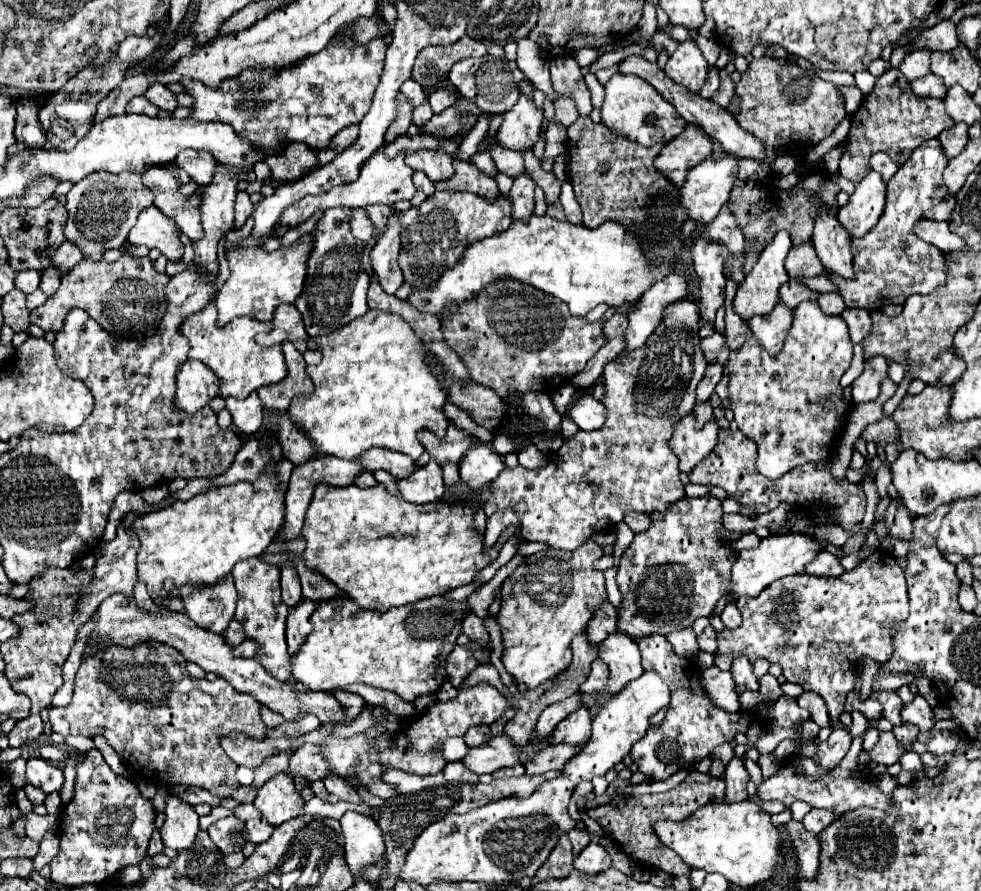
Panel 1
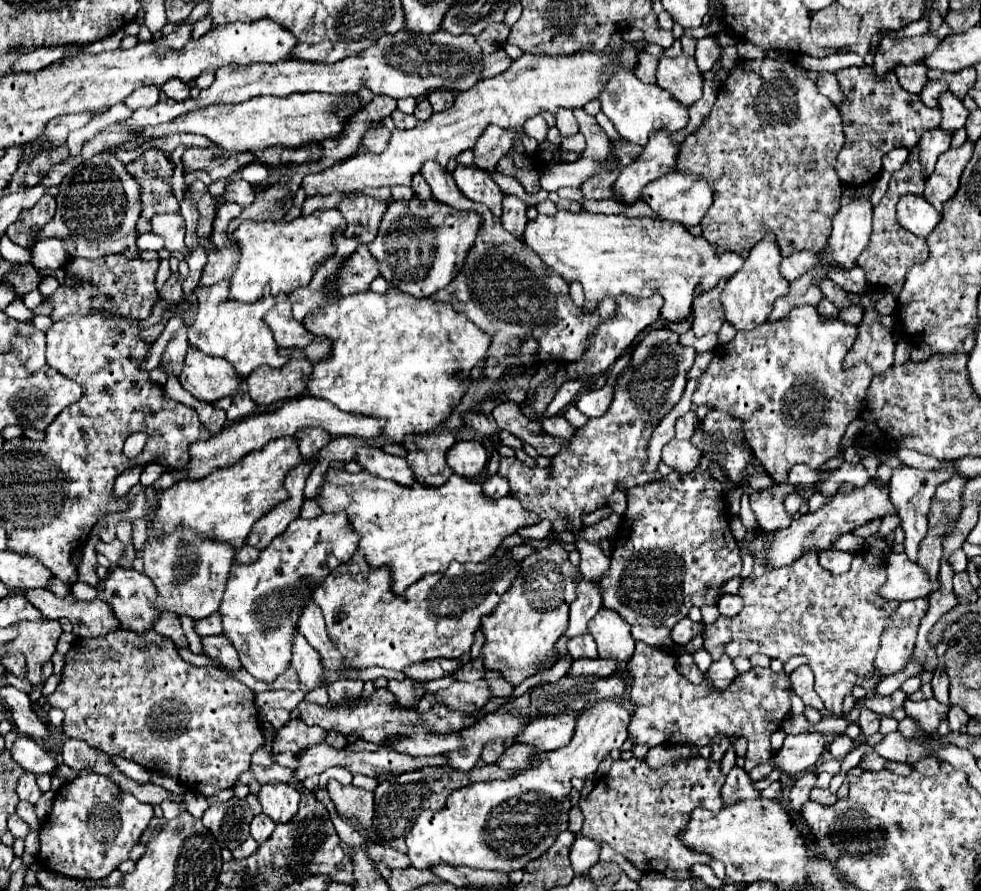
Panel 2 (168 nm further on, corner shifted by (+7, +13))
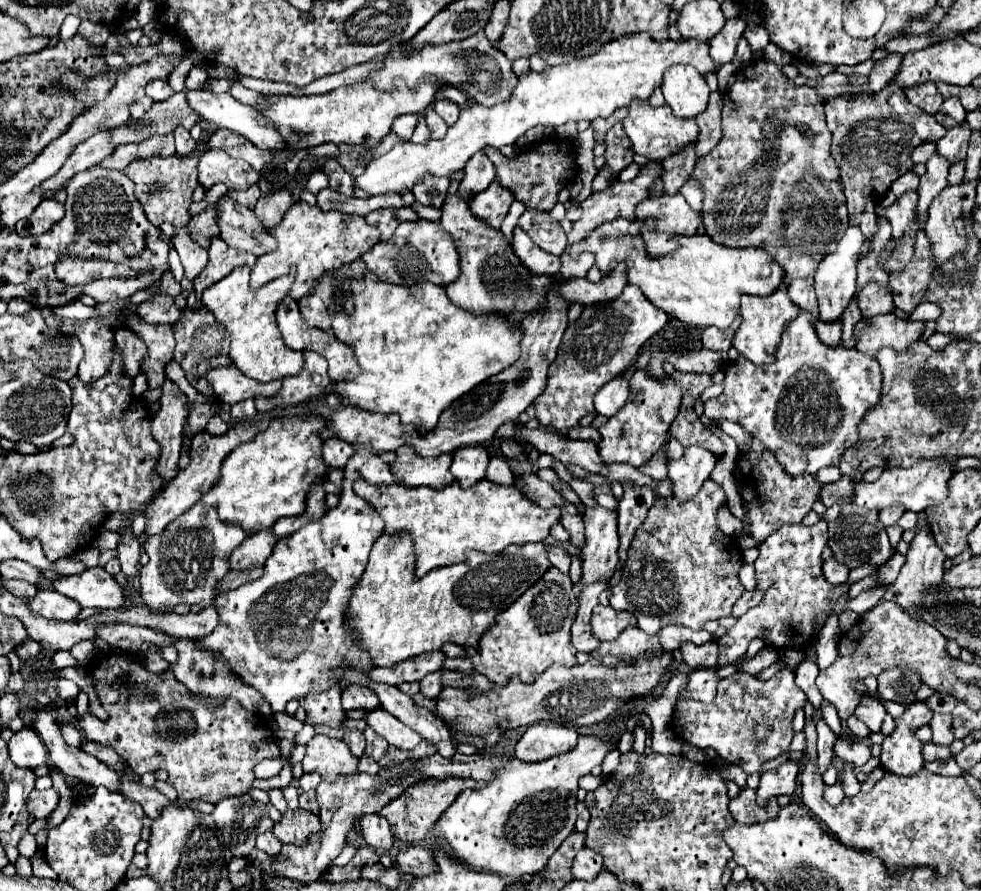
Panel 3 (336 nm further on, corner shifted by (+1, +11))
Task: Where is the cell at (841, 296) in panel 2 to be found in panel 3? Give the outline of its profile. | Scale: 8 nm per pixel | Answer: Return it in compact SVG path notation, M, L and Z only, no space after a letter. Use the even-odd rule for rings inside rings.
M887 313L861 319L855 327L855 335L859 335L859 349L873 357L881 347L907 349L907 345L923 335L923 329L923 321L903 321L897 315Z

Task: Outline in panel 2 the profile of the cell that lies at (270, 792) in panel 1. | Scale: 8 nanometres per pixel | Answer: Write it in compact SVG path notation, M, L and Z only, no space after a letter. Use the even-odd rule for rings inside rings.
M273 781L261 785L257 799L267 817L271 817L275 823L287 823L297 813L301 793L289 783Z

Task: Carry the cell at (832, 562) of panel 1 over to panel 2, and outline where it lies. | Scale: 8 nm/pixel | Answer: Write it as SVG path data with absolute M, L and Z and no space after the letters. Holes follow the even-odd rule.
M829 549L829 551L819 553L819 563L823 569L827 569L831 573L845 573L845 571L849 571L851 557L853 557L851 553Z

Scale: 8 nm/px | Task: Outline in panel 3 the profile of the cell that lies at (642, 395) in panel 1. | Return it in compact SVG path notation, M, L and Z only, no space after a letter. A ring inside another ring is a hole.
M635 371L629 379L629 399L627 403L605 423L599 427L603 435L599 443L599 453L605 463L629 463L629 465L645 465L667 441L667 431L679 413L681 393L675 381L669 377L667 381L657 381L647 375L647 371Z

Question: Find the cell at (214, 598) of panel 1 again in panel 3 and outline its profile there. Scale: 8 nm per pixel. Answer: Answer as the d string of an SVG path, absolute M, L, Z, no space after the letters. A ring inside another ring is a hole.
M203 501L195 503L181 517L171 521L163 533L147 537L145 541L149 563L139 571L141 597L145 605L153 611L163 611L163 607L175 607L179 603L199 603L201 607L213 605L215 583L227 575L227 559L243 539L245 531L239 525L221 521L215 507L205 505Z

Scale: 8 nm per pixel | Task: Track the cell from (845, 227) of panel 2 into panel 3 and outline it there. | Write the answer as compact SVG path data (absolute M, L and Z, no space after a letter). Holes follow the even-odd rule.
M849 227L843 235L843 239L837 245L837 251L833 251L831 255L827 255L823 259L823 263L819 263L819 269L814 274L814 289L819 301L819 311L821 311L821 321L833 323L837 319L841 319L843 311L847 309L853 293L855 293L855 279L857 279L857 259L859 259L859 251L863 247L863 233L855 227Z

